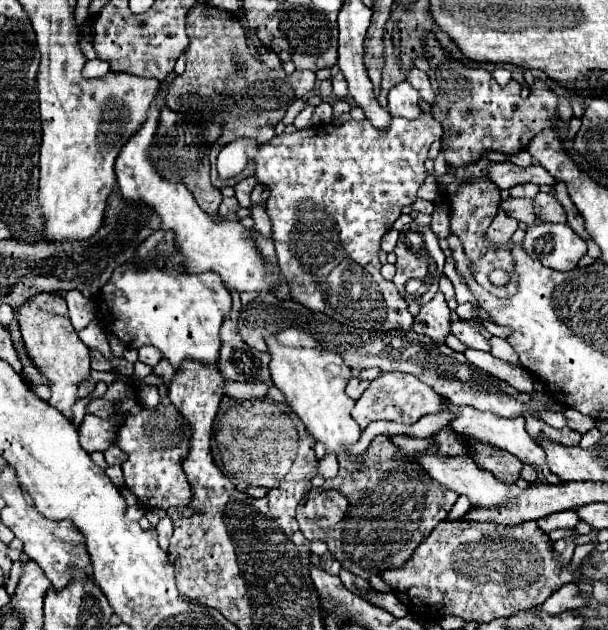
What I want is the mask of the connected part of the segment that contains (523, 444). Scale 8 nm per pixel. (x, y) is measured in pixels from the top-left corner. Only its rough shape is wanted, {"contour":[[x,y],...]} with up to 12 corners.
{"contour":[[473,407],[449,409],[455,431],[487,441],[539,467],[559,485],[523,417],[503,419]]}

